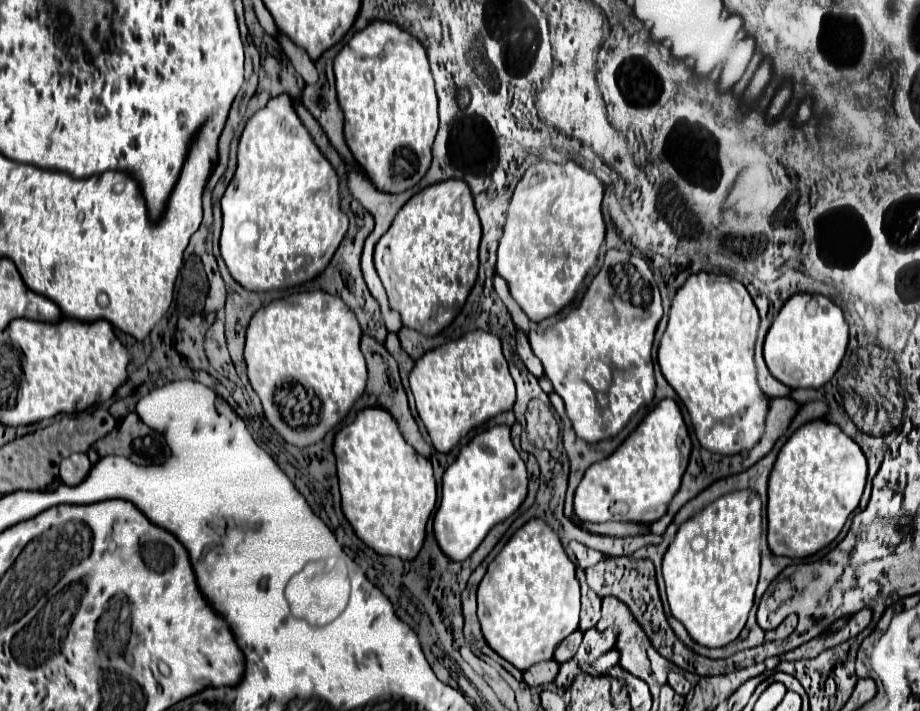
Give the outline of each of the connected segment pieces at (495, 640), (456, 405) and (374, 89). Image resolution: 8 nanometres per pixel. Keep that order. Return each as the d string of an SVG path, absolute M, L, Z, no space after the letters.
M534 518L524 524L490 562L478 586L478 622L488 646L522 672L538 662L552 660L558 644L578 628L580 586L574 570L574 562L566 556L556 532L546 522Z
M484 330L468 332L458 340L446 342L440 348L426 352L420 360L416 360L416 364L410 372L410 388L416 398L418 416L428 430L432 446L438 452L450 452L470 430L480 428L490 418L510 410L514 406L514 398L516 398L514 380L508 372L506 358L502 356L502 344L500 344L498 336L484 332Z
M374 20L356 32L346 50L334 60L336 90L344 112L344 138L354 160L364 168L380 192L398 194L422 180L432 162L432 144L438 132L438 96L424 46L396 24Z

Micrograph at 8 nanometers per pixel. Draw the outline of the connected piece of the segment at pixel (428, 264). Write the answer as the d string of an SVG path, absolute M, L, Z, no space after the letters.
M446 180L432 184L412 196L392 220L390 230L380 238L374 250L374 266L388 294L390 308L402 318L402 326L424 336L440 334L462 310L478 276L478 246L482 238L480 218L474 210L470 188L464 180Z

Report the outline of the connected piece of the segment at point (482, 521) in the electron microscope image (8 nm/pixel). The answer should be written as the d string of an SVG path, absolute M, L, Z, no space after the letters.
M492 426L466 444L442 478L442 502L434 516L436 540L452 560L466 560L486 534L512 516L526 498L526 466L512 446L508 426Z

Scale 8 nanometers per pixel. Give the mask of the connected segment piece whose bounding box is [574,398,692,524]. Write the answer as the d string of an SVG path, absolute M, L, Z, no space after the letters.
M666 398L658 402L658 406L640 422L640 426L620 444L620 448L606 458L606 472L602 472L602 460L588 468L582 482L576 488L574 494L574 512L582 522L644 522L650 524L654 520L660 520L670 500L680 488L682 474L686 470L688 458L690 458L690 436L684 424L684 418L680 414L680 408L674 400Z

